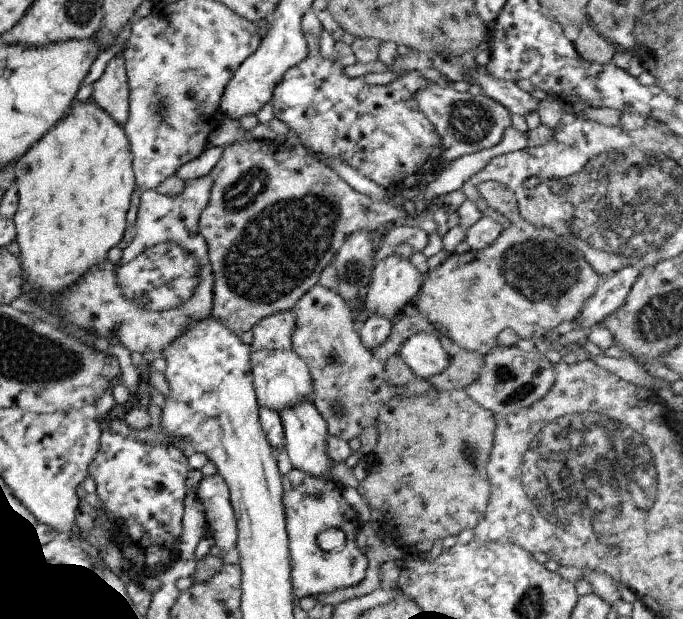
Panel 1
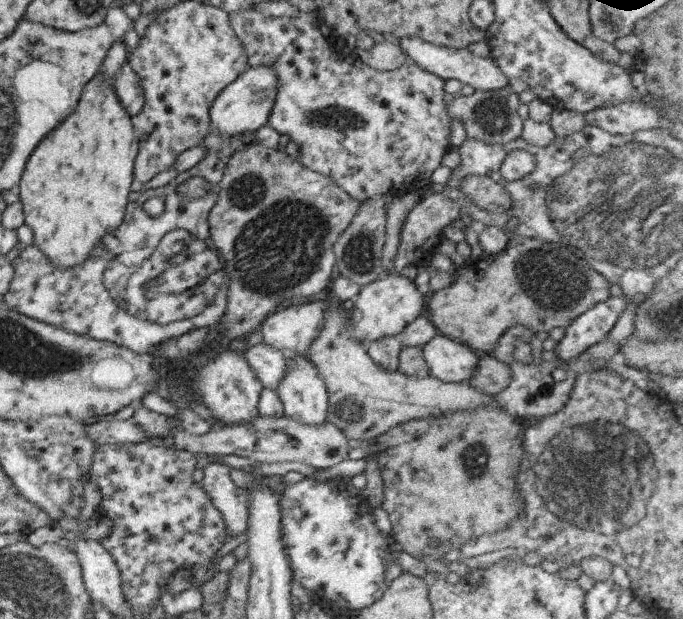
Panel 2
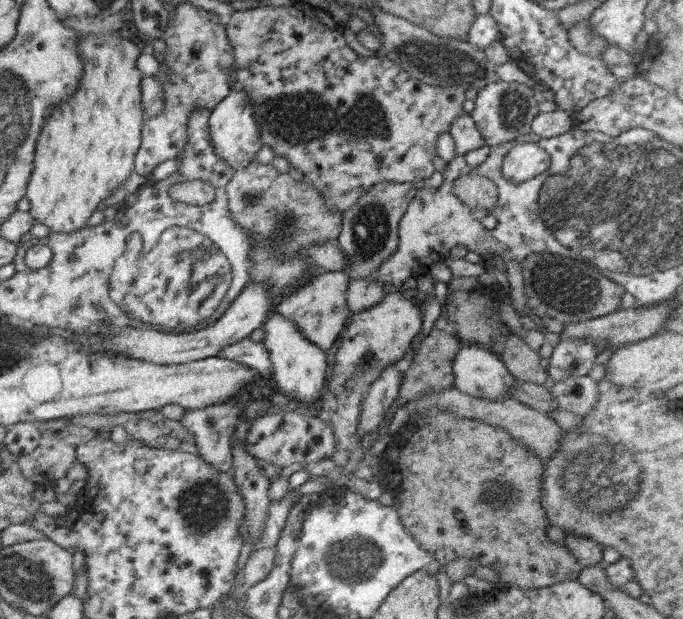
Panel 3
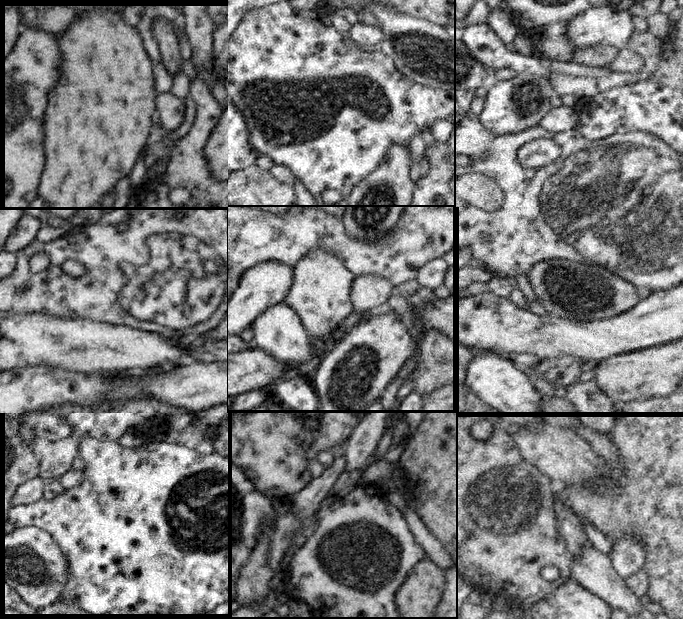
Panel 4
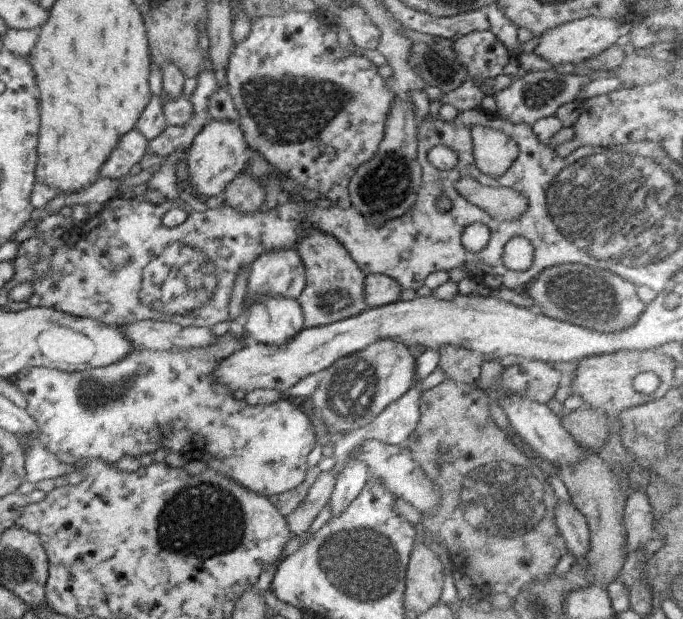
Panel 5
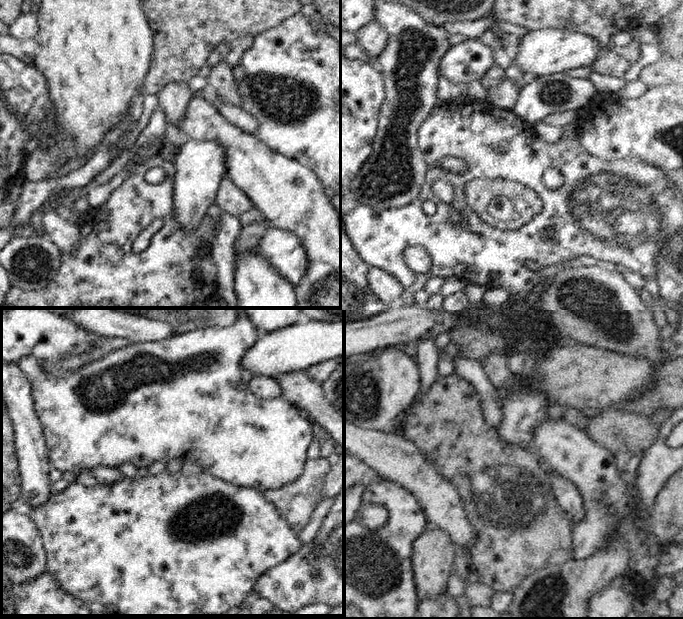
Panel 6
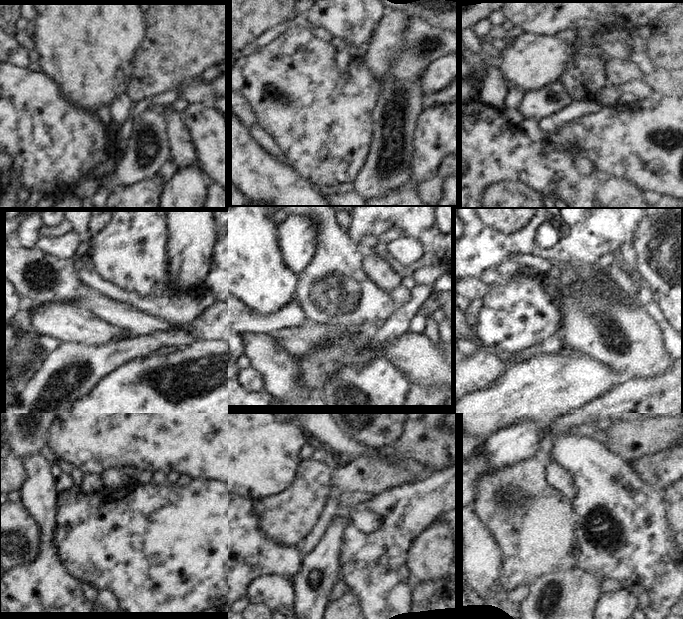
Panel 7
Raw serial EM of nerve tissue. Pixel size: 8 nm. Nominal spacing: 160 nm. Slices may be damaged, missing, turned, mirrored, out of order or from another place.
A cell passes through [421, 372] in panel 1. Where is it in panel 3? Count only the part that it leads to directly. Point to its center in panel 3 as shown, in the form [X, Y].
[477, 371]

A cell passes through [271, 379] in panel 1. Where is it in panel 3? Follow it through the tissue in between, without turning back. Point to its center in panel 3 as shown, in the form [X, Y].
[254, 355]

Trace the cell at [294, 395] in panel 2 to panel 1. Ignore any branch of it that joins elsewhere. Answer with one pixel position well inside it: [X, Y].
[305, 432]

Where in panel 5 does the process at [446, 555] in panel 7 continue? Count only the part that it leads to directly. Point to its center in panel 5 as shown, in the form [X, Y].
[423, 577]

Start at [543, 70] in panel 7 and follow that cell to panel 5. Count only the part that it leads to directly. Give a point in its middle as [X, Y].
[573, 42]

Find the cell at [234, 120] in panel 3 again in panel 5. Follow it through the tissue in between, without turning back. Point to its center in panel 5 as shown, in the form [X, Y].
[217, 155]

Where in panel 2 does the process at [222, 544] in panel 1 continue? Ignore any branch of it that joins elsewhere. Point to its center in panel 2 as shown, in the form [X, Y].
[233, 503]

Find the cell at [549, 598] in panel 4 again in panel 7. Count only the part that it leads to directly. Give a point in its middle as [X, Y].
[613, 607]

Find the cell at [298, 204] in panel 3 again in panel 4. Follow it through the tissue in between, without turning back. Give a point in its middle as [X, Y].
[249, 189]

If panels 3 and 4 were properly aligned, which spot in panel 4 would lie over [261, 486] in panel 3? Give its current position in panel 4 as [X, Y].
[264, 483]

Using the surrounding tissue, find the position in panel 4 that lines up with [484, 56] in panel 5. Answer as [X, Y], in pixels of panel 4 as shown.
[485, 56]

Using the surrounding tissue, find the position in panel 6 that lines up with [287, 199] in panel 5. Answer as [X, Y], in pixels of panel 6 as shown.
[284, 195]

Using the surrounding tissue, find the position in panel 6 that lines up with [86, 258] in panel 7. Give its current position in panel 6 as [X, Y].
[77, 248]

